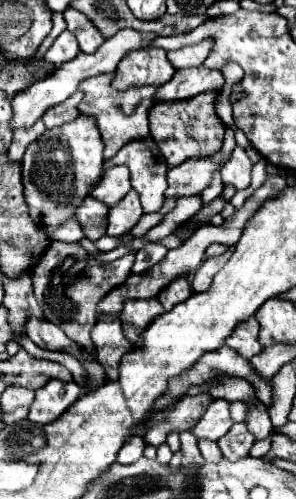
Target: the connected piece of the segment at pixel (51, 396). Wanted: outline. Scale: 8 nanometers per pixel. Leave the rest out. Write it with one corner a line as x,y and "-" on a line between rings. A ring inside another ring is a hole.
56,378
48,380
40,390
36,390
36,398
30,406
30,422
48,424
56,420
68,406
72,406
82,394
76,382
60,382

